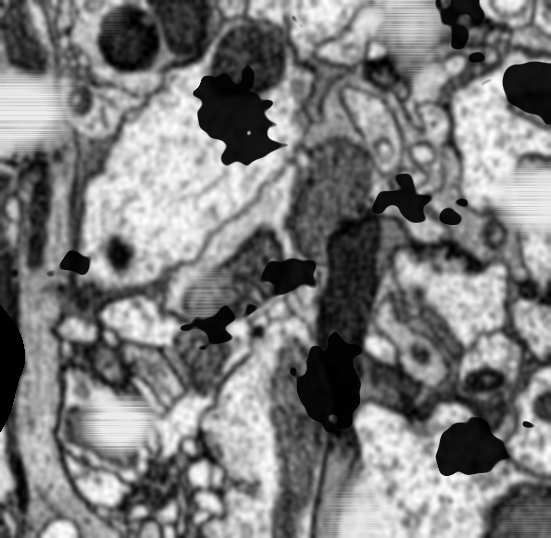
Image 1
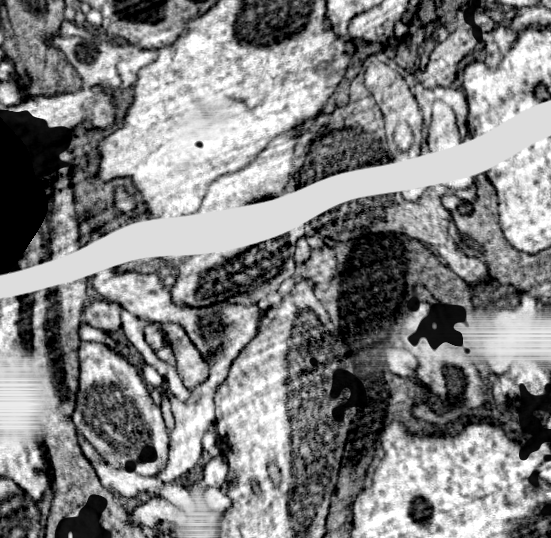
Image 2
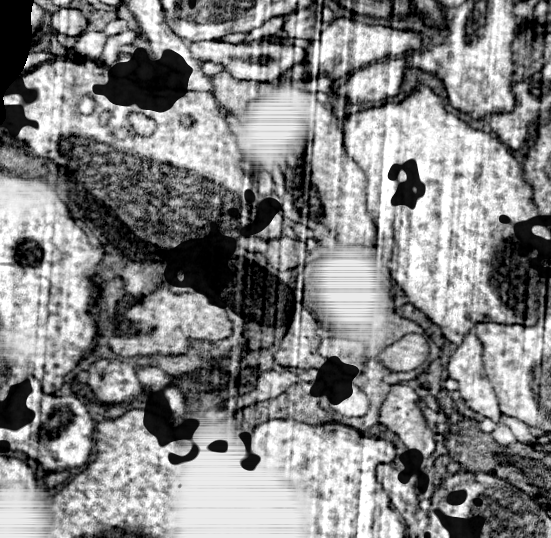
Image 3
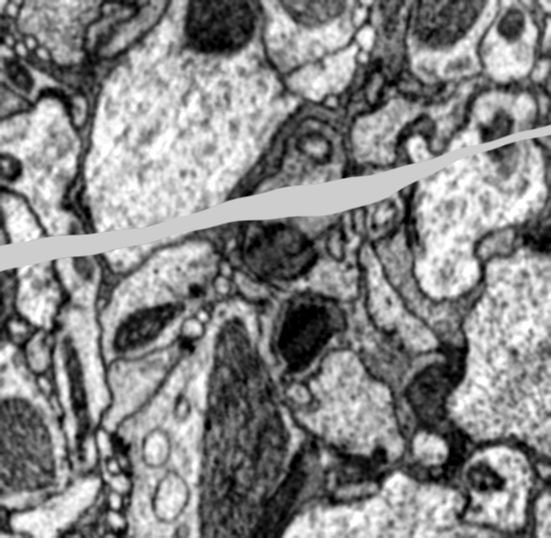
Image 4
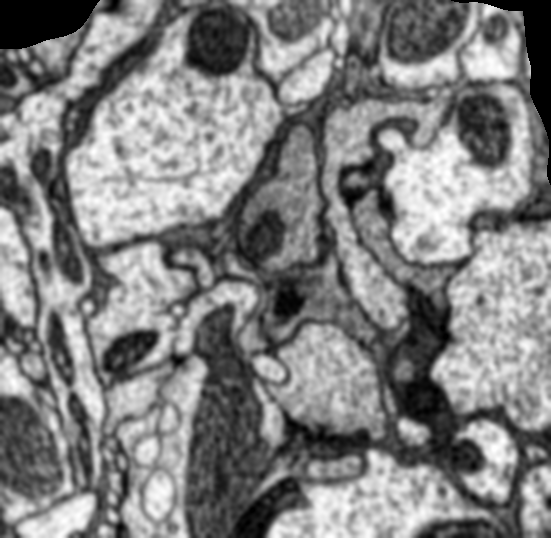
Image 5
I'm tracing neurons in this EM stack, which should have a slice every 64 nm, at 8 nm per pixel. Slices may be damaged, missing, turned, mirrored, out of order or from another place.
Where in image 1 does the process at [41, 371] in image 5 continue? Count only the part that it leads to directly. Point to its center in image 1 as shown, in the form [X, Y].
[83, 333]

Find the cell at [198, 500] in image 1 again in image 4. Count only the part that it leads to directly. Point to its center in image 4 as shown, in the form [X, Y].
[115, 519]

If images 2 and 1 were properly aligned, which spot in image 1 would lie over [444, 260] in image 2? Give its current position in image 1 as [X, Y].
[412, 237]

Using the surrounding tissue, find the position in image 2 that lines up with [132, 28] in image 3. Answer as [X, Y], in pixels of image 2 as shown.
[175, 500]

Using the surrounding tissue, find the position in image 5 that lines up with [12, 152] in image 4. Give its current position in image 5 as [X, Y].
[3, 170]

